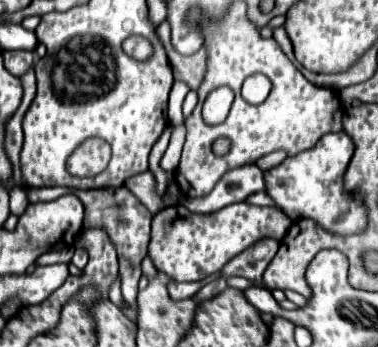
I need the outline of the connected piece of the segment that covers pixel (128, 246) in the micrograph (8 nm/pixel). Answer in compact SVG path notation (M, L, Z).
M29 188L27 200L31 204L37 202L47 202L55 200L61 194L77 192L85 206L85 226L101 226L107 230L111 242L117 248L119 256L119 274L123 278L121 290L123 290L123 302L125 306L119 306L123 314L131 320L137 322L137 284L141 278L141 260L147 254L149 246L149 232L151 232L151 218L153 214L125 188L125 190L63 190L63 188Z

